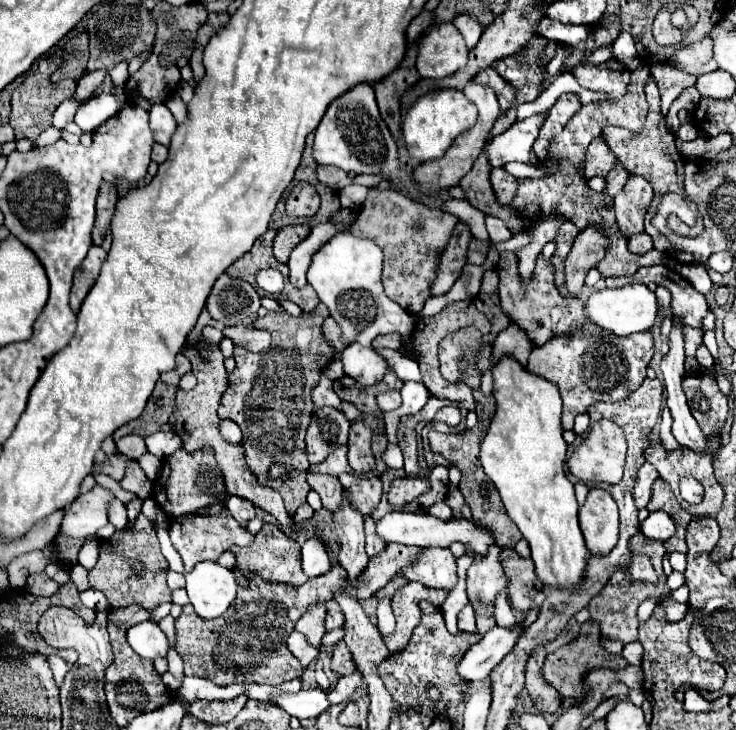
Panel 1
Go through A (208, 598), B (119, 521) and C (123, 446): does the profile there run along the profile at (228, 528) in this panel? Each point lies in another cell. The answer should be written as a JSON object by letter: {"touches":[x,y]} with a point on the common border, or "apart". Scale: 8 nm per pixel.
{"A":{"touches":[200,562]},"B":"apart","C":"apart"}

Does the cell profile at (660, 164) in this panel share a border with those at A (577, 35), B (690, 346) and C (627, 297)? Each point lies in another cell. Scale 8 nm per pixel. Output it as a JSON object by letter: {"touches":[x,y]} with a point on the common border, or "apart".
{"A":"apart","B":"apart","C":"apart"}

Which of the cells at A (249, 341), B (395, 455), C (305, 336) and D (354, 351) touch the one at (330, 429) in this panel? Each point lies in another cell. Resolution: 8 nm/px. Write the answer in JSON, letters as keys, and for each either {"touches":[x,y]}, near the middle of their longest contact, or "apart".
{"A":"apart","B":"apart","C":{"touches":[304,438]},"D":"apart"}

